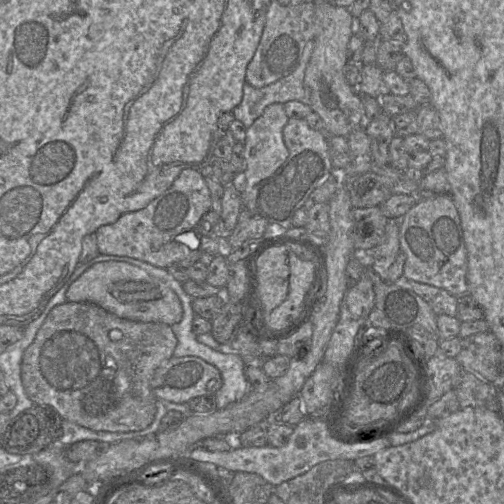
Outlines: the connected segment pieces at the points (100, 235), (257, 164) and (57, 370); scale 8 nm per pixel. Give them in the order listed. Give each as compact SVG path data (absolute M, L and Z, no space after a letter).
M183 169L173 184L146 207L123 214L116 222L98 228L95 232L99 254L127 256L149 263L156 268L167 268L179 264L190 255L190 250L179 239L179 235L195 229L202 216L211 210L211 196L205 178L198 170Z
M268 105L262 115L246 129L244 145L244 171L240 176L240 194L244 188L252 188L257 183L269 178L279 169L288 157L288 149L283 138L283 128L288 122L284 105Z
M65 302L50 311L33 342L24 351L22 385L35 405L55 409L63 420L93 431L141 431L156 415L157 399L151 390L154 373L173 356L176 345L177 339L169 325L123 319L92 303Z

